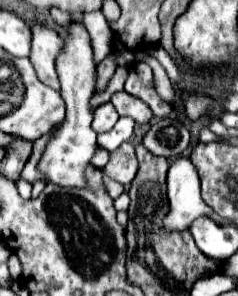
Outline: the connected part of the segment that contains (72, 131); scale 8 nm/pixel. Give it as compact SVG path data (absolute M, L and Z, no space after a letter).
M72 24L68 28L68 38L64 40L64 50L56 60L56 68L58 68L60 84L62 84L60 94L66 102L66 118L62 124L56 126L38 168L46 174L48 182L54 182L58 186L80 188L84 186L84 170L96 152L96 132L90 126L92 108L88 104L96 90L96 64L94 64L90 34L84 28L84 24Z

